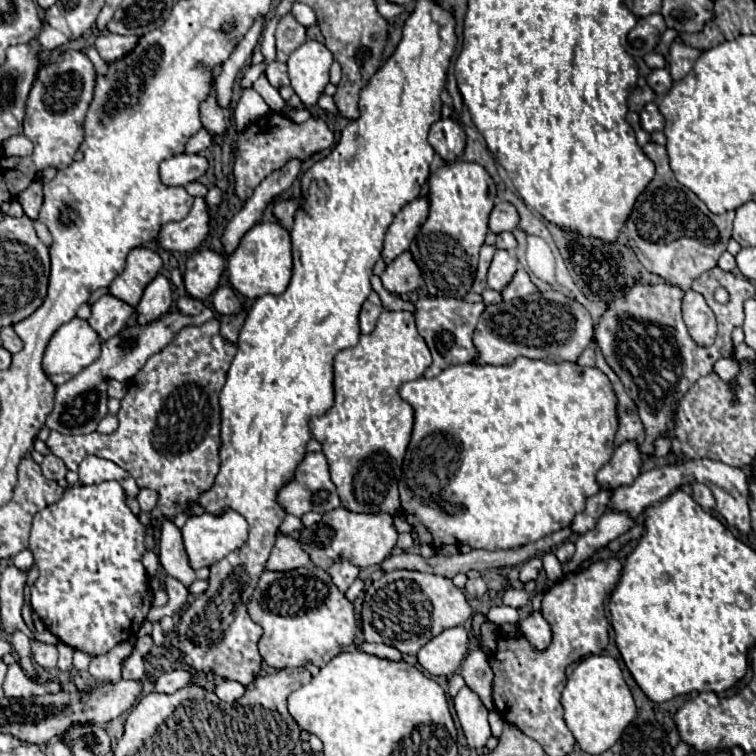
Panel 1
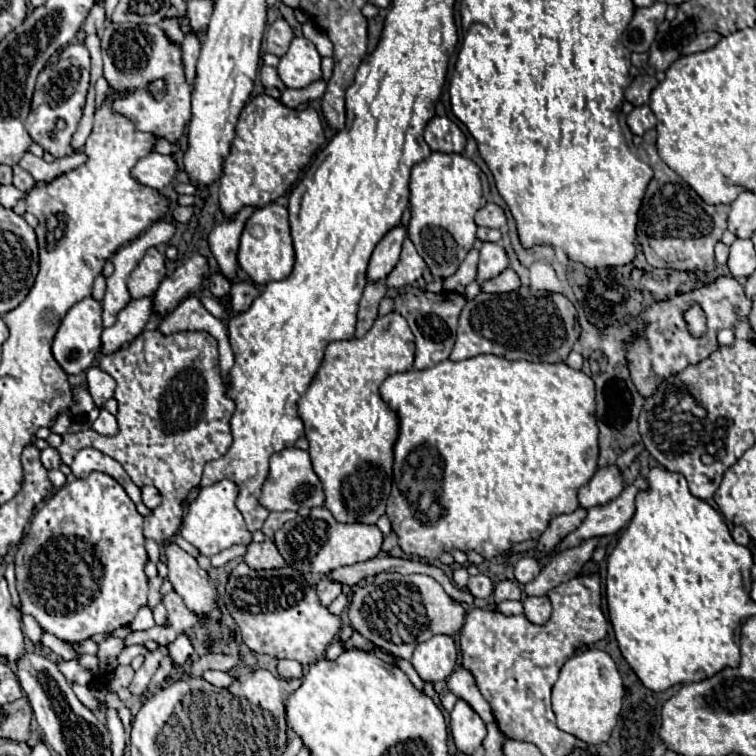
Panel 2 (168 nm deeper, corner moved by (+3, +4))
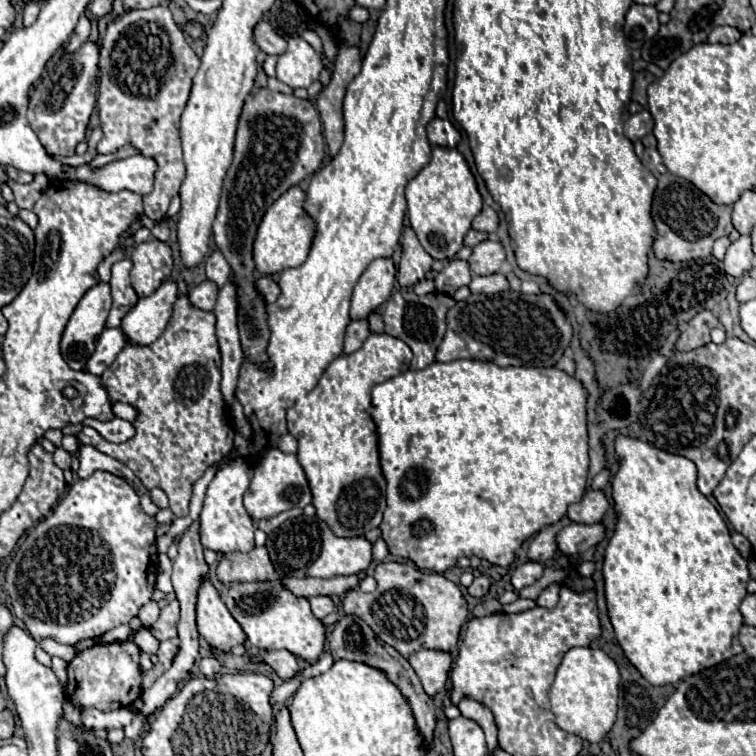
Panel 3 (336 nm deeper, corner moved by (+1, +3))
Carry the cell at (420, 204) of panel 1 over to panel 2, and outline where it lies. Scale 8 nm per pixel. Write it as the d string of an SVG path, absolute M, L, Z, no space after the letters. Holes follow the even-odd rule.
M398 224L376 244L370 266L368 266L368 280L378 282L392 272L402 250L402 242L406 238L406 230L408 228L404 224Z

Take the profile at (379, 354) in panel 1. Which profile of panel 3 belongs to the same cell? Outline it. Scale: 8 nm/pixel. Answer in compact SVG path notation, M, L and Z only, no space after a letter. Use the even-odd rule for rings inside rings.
M372 333L358 351L334 359L318 385L288 409L288 433L298 441L296 457L308 477L312 505L336 537L362 537L382 521L386 481L380 469L374 421L366 411L372 387L406 371L410 361L412 351L404 341Z

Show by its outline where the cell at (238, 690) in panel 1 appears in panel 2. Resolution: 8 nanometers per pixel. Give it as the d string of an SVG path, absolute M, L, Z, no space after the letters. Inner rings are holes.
M208 670L208 672L204 672L202 678L208 680L216 688L226 688L234 682L234 676L230 676L228 672L218 672L218 670Z

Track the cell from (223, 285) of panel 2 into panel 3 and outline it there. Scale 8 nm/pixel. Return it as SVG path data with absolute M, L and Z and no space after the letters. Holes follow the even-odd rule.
M214 251L208 259L206 259L206 277L210 281L214 281L218 287L224 287L224 283L230 277L230 265L226 263L226 259L222 257L220 251Z

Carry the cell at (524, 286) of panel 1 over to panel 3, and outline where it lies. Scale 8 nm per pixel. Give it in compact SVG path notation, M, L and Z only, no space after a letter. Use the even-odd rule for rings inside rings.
M494 273L494 275L486 275L486 277L478 277L478 275L474 275L468 287L470 287L472 293L492 295L492 293L496 293L496 291L504 291L504 289L508 289L510 285L508 285L508 281L506 281L504 275Z

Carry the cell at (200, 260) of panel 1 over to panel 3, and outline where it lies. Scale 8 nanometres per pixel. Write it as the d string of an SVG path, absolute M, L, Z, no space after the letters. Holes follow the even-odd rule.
M164 281L152 295L142 297L122 319L120 329L128 343L154 343L170 321L172 305L178 297L176 283Z

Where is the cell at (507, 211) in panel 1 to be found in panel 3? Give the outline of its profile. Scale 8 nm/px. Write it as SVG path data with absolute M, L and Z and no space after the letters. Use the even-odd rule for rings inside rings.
M484 207L472 221L472 229L482 233L494 233L498 229L498 215L492 207Z

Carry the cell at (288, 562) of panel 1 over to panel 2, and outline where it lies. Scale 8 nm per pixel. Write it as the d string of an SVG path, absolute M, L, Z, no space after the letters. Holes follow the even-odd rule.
M266 538L260 544L252 542L248 546L244 562L250 568L254 568L254 570L268 570L268 568L282 568L282 566L286 566L286 560L282 558L278 548L274 546L274 540L270 540L270 538Z

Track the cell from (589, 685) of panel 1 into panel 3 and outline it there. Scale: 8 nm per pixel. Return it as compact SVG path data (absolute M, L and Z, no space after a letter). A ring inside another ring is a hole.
M574 647L564 657L556 671L550 689L550 705L556 715L556 725L566 733L574 733L584 741L598 743L606 737L616 721L620 673L616 663L602 651L590 647Z

